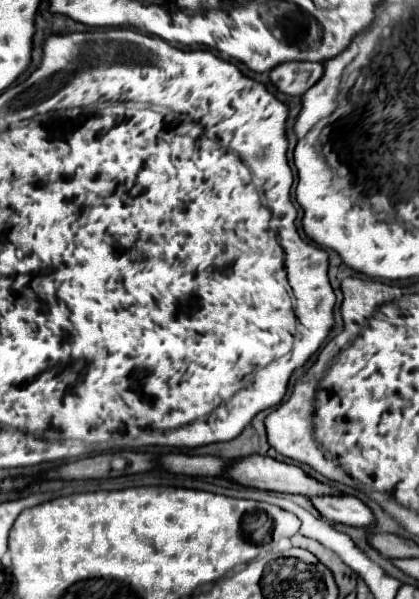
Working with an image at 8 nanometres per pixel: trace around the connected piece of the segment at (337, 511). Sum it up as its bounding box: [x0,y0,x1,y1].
[313,495,375,527]

